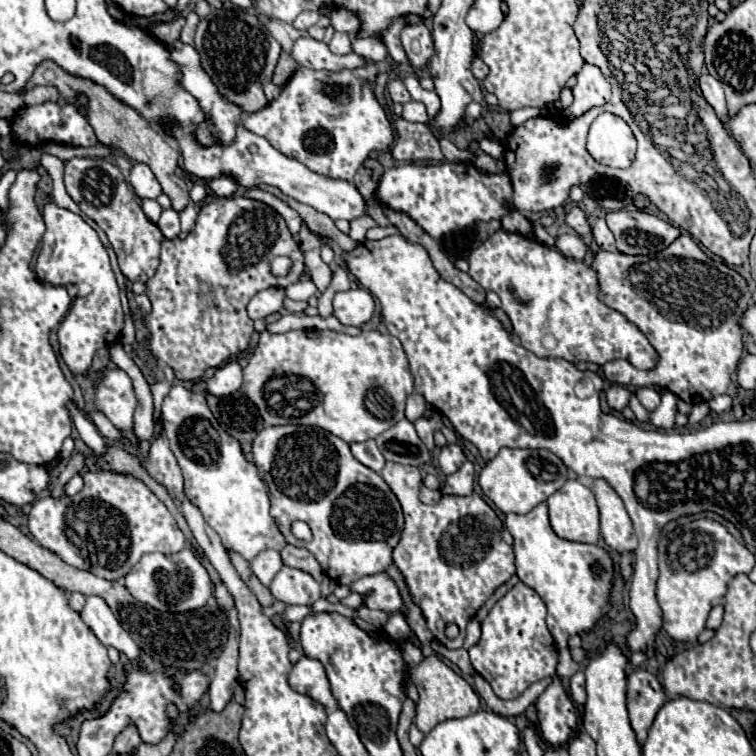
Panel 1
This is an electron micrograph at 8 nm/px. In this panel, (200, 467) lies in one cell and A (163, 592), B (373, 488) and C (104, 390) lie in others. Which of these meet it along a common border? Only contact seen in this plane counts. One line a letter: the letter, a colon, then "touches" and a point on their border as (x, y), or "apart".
A: apart
B: touches (269, 500)
C: apart

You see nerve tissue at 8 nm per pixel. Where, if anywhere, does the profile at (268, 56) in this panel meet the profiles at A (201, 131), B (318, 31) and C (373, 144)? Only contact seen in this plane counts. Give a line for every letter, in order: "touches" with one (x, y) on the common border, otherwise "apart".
A: touches (214, 81)
B: apart
C: touches (256, 110)

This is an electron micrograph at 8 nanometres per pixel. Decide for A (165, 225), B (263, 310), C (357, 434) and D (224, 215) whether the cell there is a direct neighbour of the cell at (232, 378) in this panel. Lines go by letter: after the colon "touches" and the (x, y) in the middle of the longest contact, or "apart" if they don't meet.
A: apart
B: apart
C: touches (242, 375)
D: touches (227, 361)

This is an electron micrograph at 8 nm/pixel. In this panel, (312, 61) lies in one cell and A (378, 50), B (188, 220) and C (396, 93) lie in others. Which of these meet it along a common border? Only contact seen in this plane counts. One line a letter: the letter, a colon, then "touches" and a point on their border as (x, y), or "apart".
A: touches (360, 55)
B: apart
C: apart

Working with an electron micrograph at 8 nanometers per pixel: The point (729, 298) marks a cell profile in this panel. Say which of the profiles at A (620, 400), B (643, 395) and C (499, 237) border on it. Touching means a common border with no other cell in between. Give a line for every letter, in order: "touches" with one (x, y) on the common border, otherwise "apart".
A: touches (623, 385)
B: touches (645, 386)
C: touches (632, 322)

